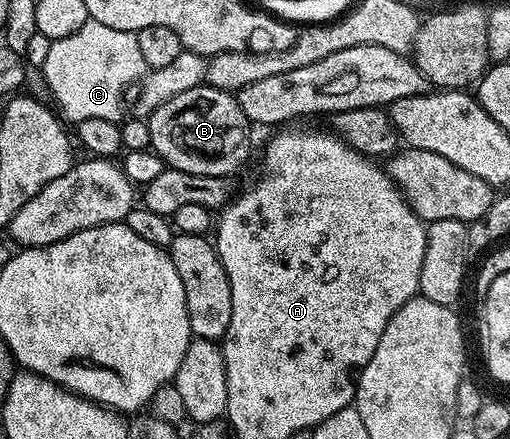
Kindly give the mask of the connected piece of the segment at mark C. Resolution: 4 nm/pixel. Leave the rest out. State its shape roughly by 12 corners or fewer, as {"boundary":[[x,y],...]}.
{"boundary":[[90,19],[52,41],[46,92],[71,123],[119,121],[148,72],[134,33]]}

